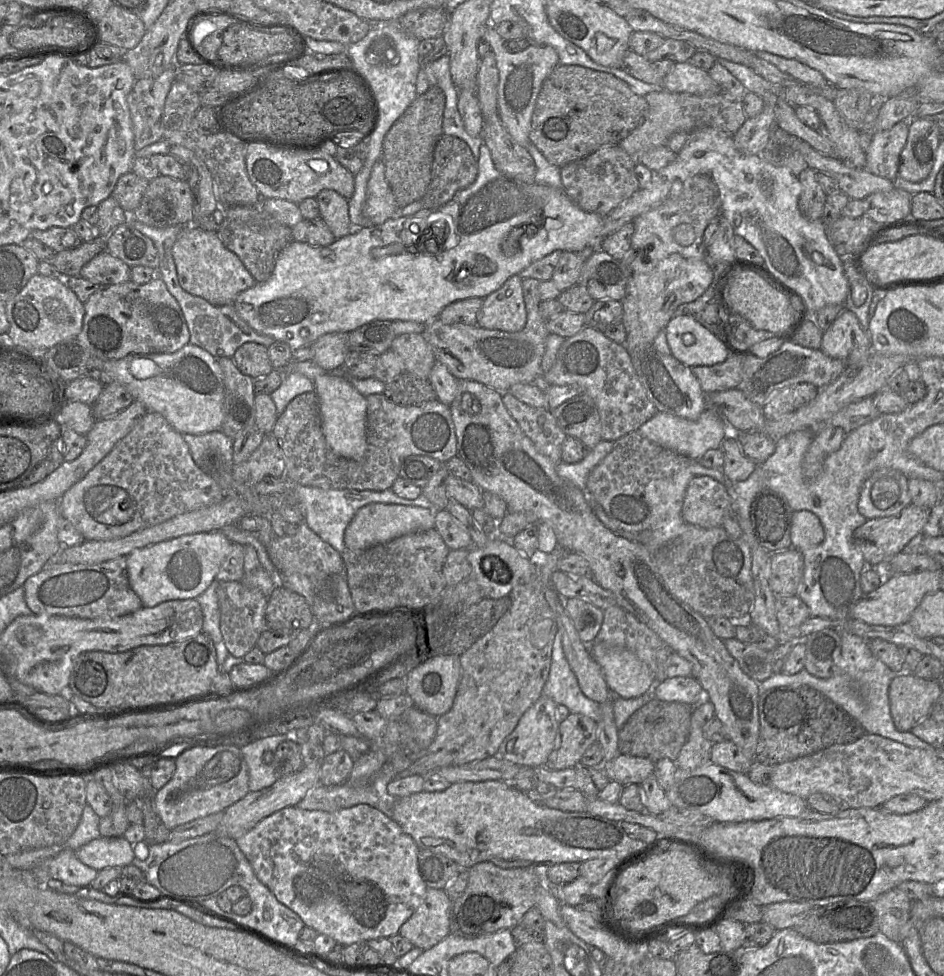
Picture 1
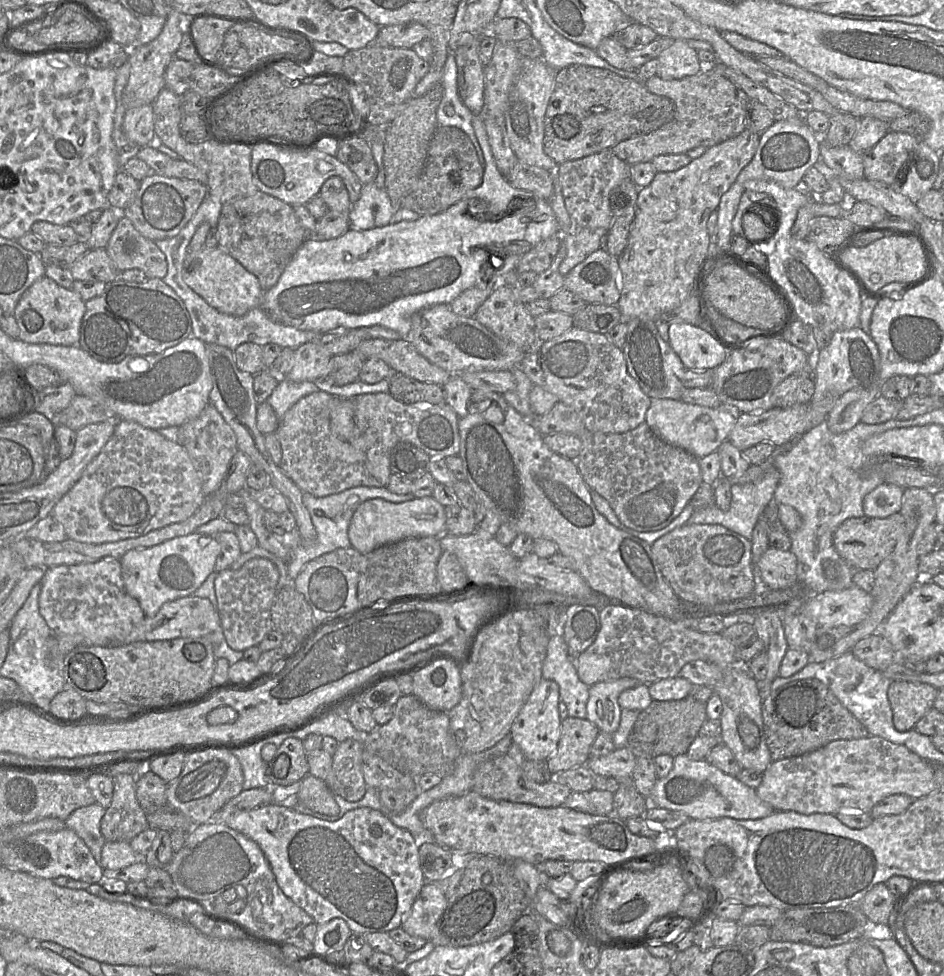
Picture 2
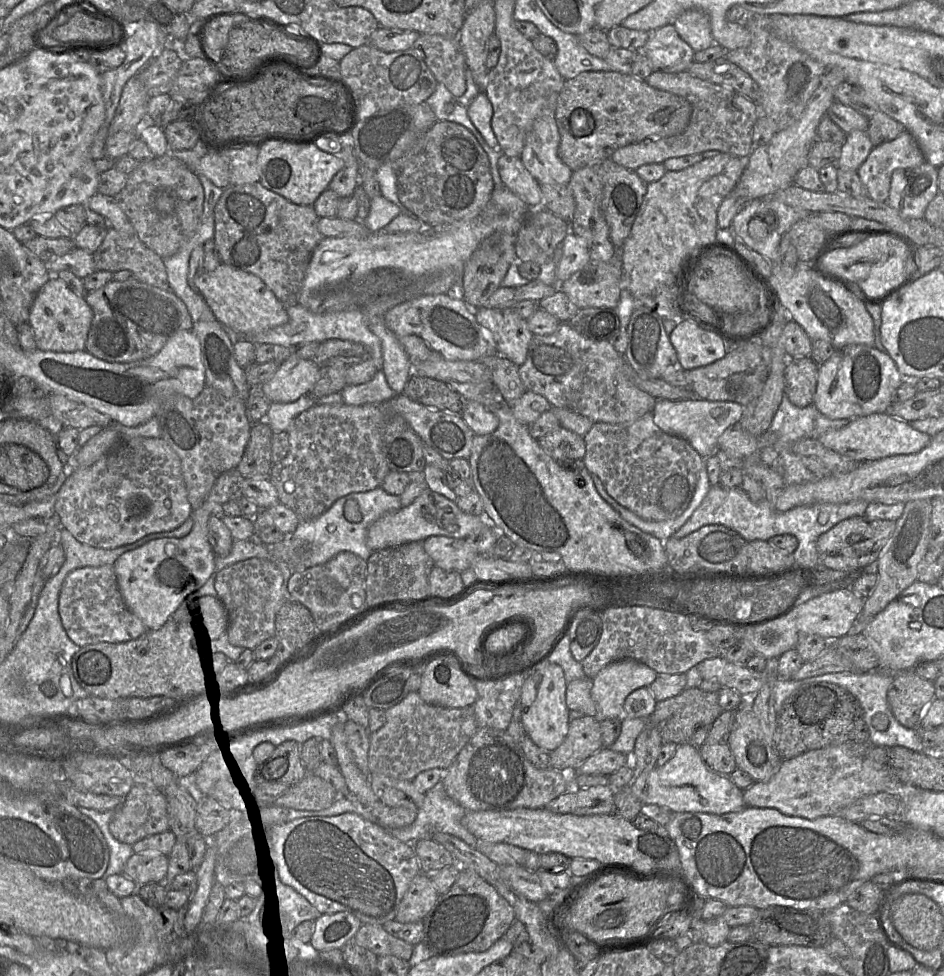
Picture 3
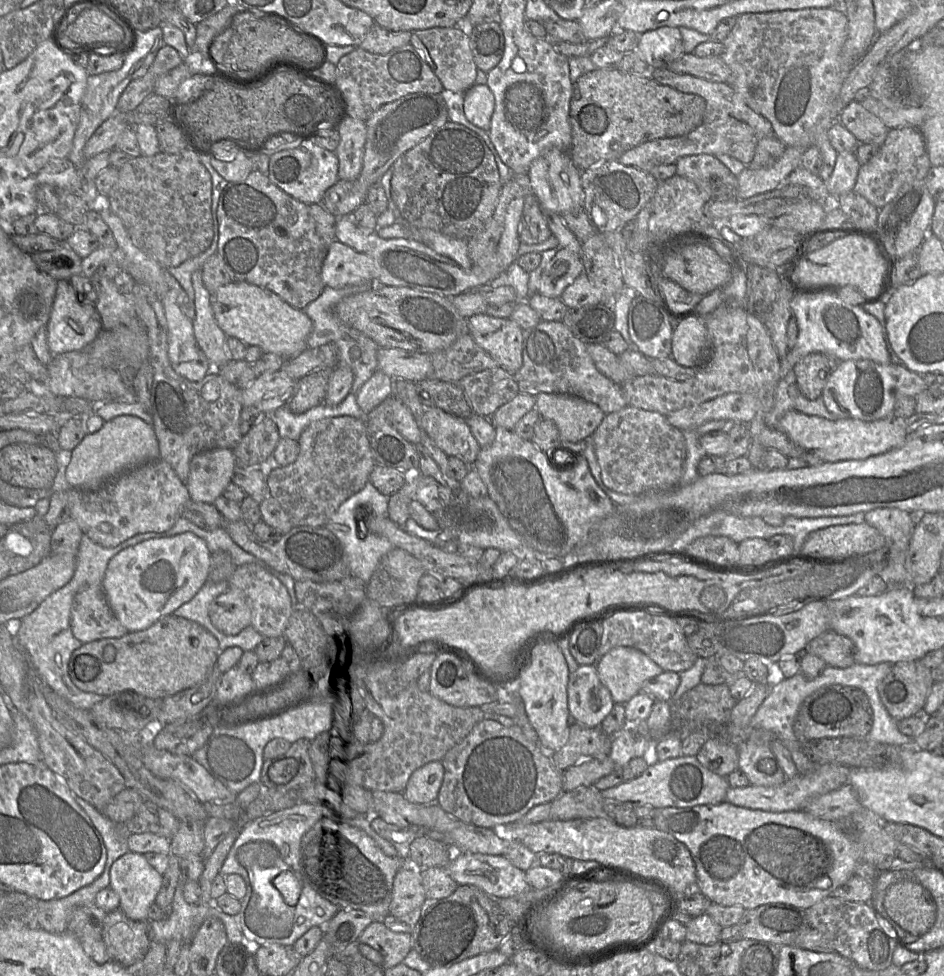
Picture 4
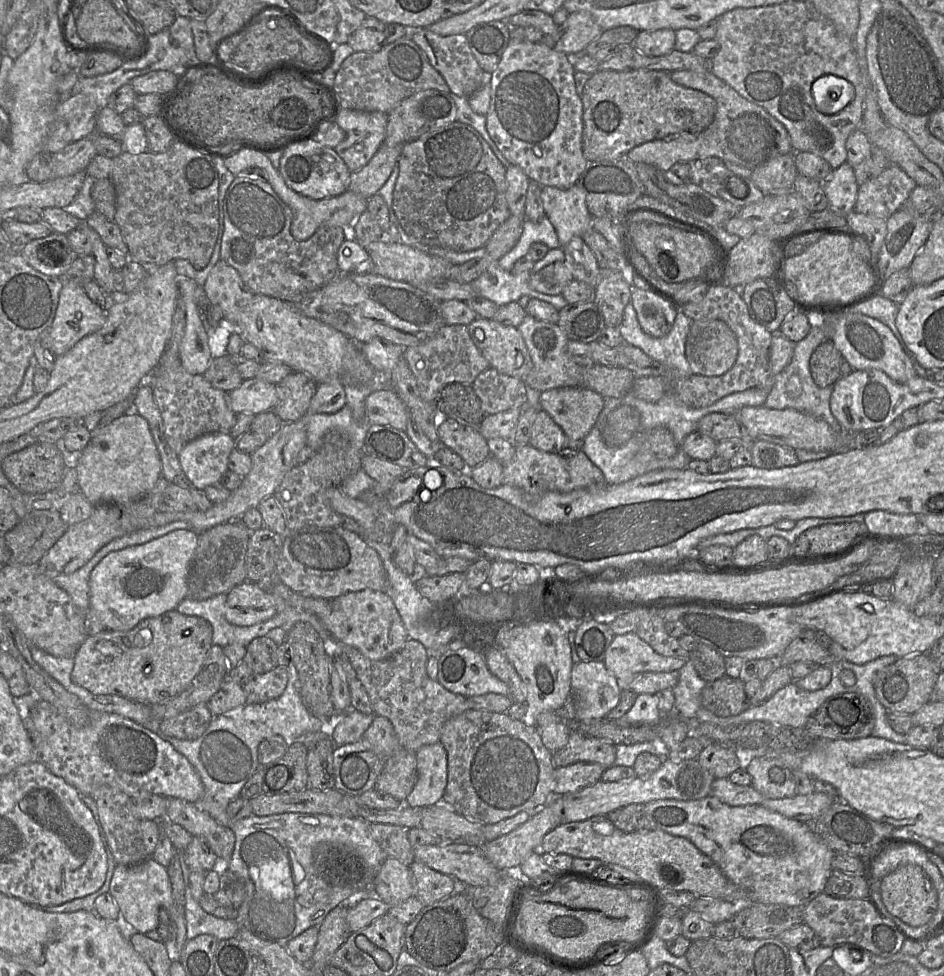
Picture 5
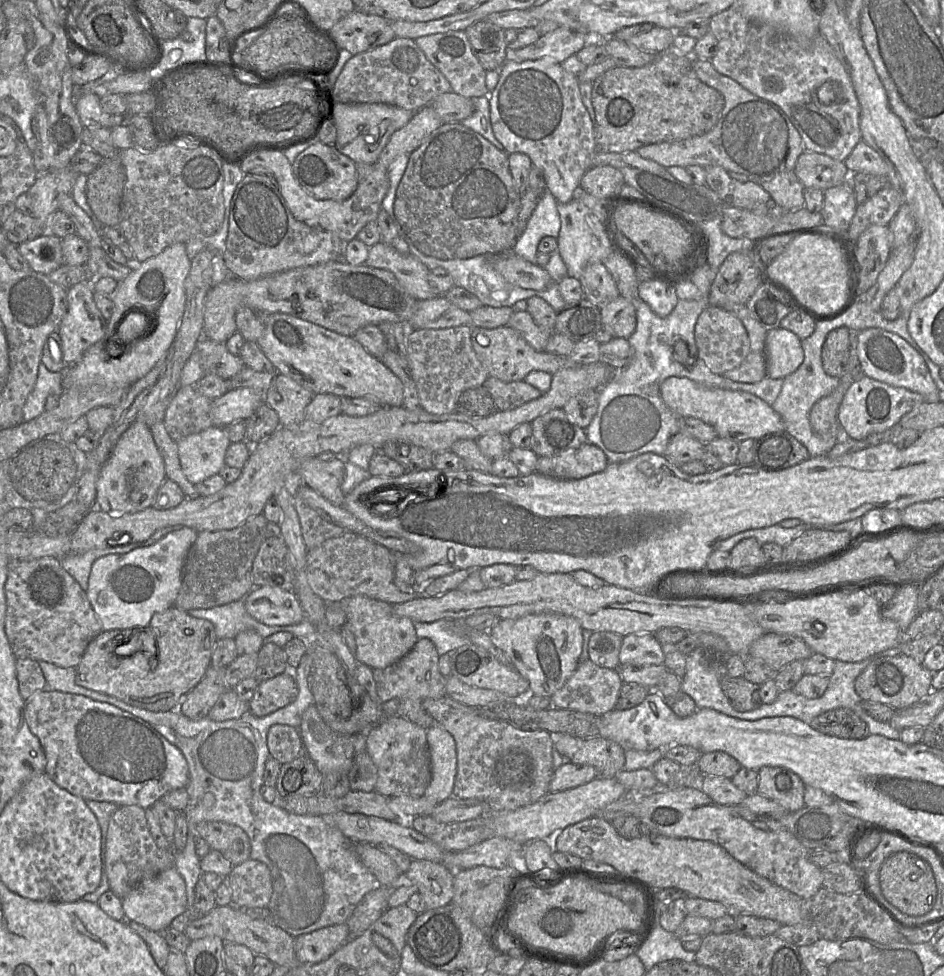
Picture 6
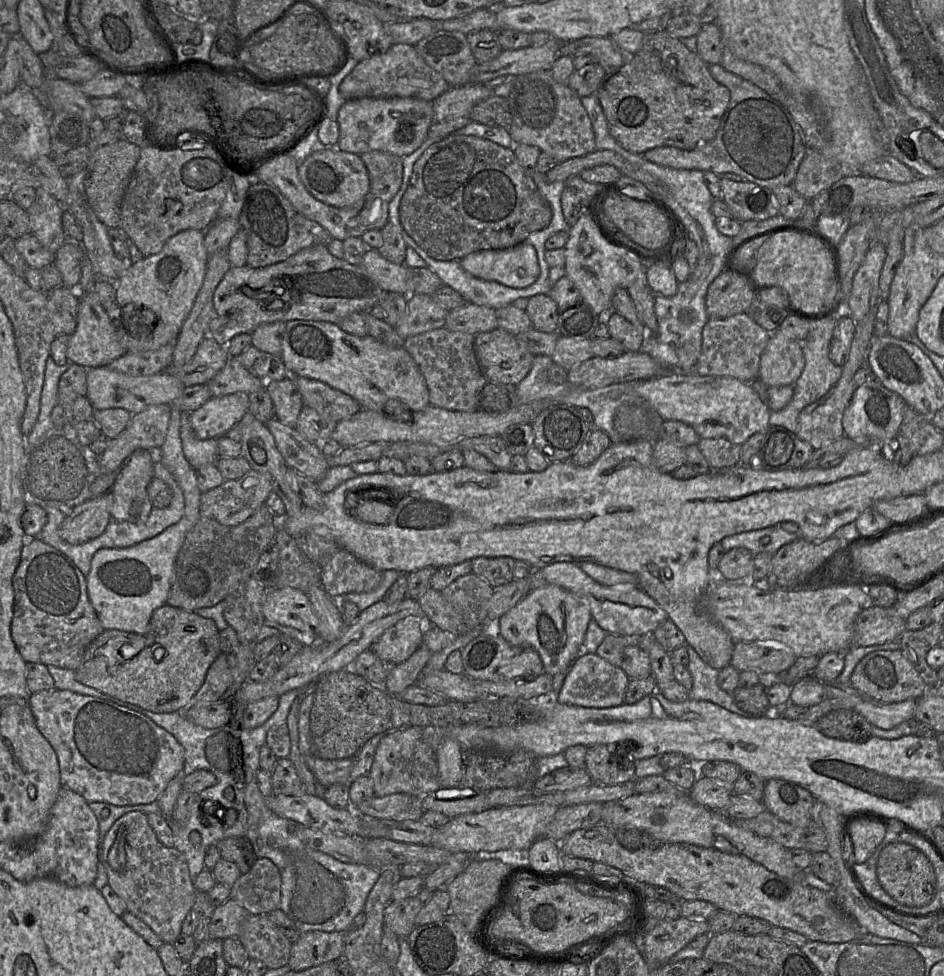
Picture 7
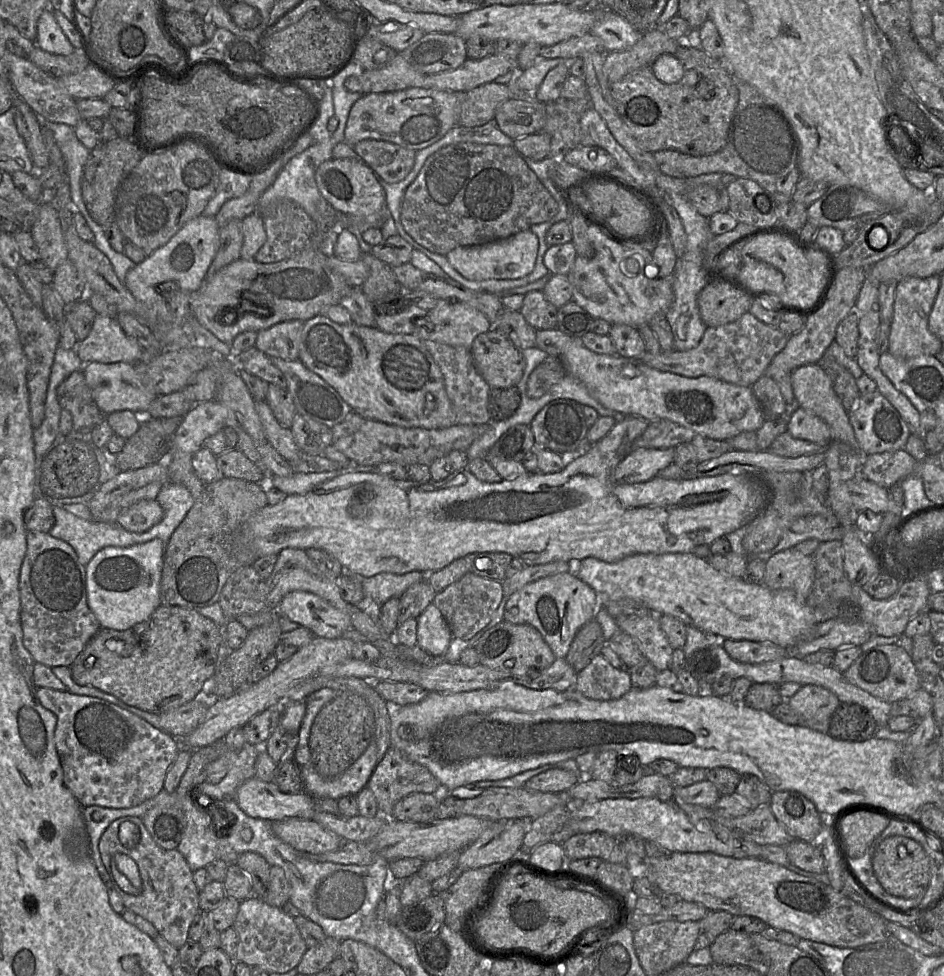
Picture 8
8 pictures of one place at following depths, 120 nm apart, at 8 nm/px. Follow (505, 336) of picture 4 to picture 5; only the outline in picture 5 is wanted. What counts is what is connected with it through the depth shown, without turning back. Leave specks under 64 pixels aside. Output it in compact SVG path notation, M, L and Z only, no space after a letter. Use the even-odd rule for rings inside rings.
M480 317L467 327L472 341L487 359L490 367L520 379L531 372L533 363L517 327Z

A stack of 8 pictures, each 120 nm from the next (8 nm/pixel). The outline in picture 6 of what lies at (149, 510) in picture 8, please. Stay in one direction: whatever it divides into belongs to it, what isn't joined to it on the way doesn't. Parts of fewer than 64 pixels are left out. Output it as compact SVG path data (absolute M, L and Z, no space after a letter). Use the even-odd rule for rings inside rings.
M137 418L120 436L100 470L94 508L107 514L126 514L152 507L158 489L165 479L164 461L150 428Z

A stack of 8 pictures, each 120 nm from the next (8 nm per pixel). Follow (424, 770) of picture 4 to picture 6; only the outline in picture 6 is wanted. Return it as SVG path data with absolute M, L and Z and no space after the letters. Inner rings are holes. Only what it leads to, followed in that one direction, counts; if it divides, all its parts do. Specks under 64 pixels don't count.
M434 723L427 729L431 759L431 782L424 797L445 801L453 796L457 773L457 752L453 736L441 725Z

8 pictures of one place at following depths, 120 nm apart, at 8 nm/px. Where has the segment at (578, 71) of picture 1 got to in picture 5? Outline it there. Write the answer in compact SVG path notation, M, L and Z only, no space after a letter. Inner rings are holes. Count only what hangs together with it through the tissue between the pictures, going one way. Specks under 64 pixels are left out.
M662 70L597 71L586 82L580 97L583 103L583 153L588 161L626 158L631 149L647 141L679 133L700 133L713 122L717 107L714 98L675 83L670 73Z

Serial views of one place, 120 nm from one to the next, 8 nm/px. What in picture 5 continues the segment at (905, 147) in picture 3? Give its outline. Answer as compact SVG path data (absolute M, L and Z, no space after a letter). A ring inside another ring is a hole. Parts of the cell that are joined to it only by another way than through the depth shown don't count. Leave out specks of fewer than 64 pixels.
M890 163L879 176L859 185L854 210L887 219L903 207L915 186L902 168Z

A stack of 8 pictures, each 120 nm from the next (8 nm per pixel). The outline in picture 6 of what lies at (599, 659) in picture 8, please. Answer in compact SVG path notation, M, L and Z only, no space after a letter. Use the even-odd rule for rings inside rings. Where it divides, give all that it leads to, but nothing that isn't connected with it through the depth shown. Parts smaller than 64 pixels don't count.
M587 659L578 664L572 676L551 696L551 708L601 716L615 709L622 685L623 680L616 669L600 667Z

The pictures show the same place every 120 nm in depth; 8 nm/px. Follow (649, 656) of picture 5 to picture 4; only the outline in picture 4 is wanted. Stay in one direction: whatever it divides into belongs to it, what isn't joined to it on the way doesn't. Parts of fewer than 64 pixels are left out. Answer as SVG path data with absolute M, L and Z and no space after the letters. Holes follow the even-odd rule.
M625 646L611 649L596 663L596 668L615 704L627 703L640 692L645 681L664 672L646 654Z

